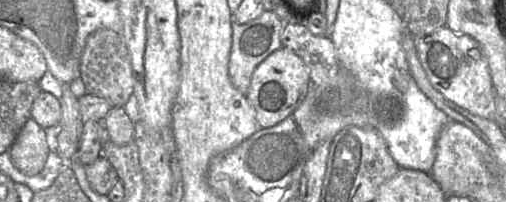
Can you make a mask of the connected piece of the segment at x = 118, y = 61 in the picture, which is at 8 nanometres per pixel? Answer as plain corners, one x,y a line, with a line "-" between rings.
98,29
86,41
80,59
80,77
87,93
106,99
113,107
123,107
133,94
131,58
122,33

